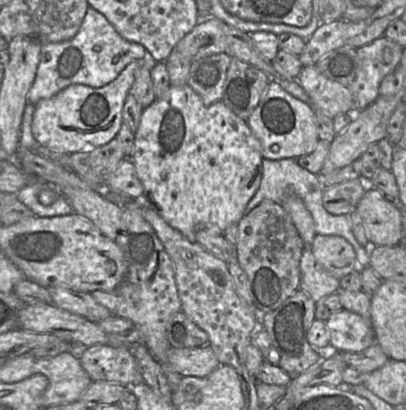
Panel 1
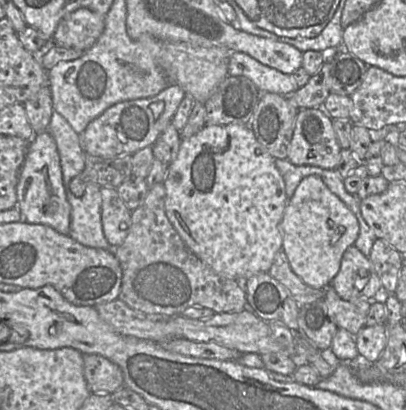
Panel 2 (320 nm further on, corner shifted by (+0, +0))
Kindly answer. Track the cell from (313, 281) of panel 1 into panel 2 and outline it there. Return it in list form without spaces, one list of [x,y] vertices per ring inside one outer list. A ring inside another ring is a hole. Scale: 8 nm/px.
[[[330,286],[325,288],[323,300],[327,304],[329,313],[338,328],[345,329],[352,335],[356,335],[366,326],[367,315],[372,305],[370,301],[344,300]]]

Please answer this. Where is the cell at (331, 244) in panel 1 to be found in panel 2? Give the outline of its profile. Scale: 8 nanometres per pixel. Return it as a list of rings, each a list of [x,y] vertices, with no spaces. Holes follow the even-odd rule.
[[[354,245],[344,252],[339,272],[330,287],[347,301],[384,302],[384,294],[388,294],[370,259]]]

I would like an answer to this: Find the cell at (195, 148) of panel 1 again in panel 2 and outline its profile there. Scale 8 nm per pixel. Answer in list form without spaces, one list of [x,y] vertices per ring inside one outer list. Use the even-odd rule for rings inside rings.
[[[229,124],[225,126],[205,126],[192,137],[182,139],[177,157],[168,165],[167,175],[162,183],[166,191],[166,215],[190,250],[220,276],[243,282],[253,274],[260,272],[268,273],[276,254],[282,250],[283,237],[280,231],[280,223],[288,203],[288,198],[286,195],[285,181],[276,166],[275,160],[258,142],[250,127]]]

